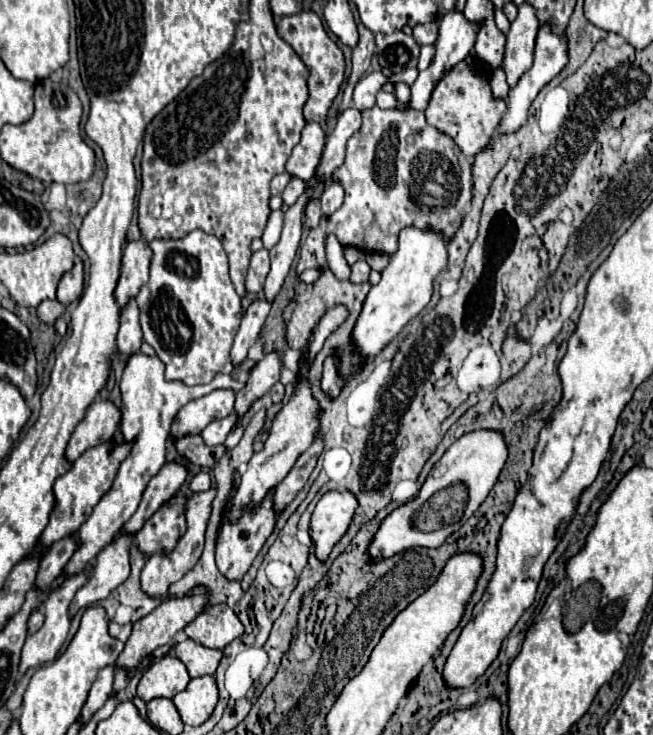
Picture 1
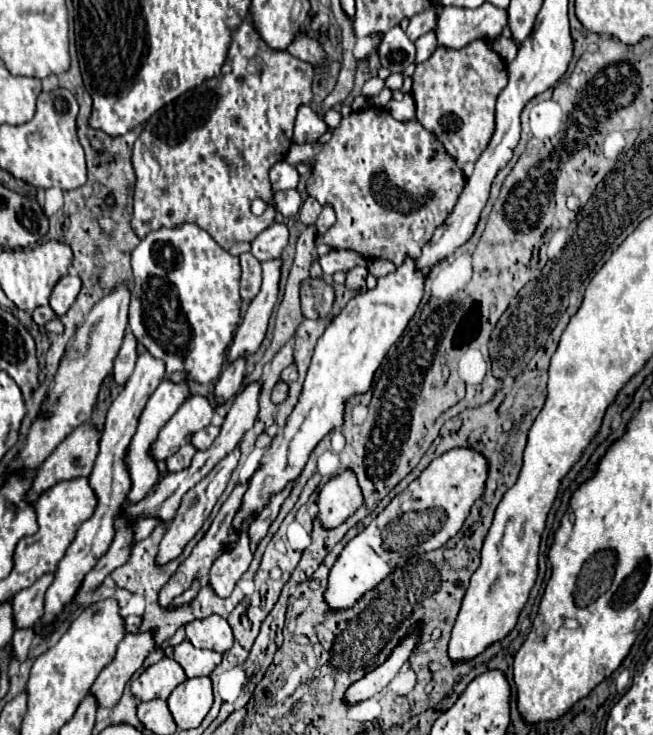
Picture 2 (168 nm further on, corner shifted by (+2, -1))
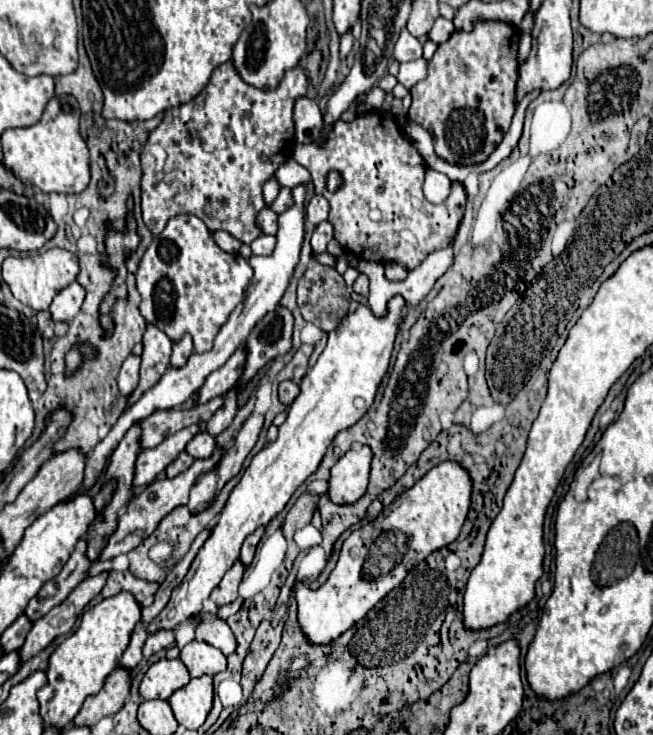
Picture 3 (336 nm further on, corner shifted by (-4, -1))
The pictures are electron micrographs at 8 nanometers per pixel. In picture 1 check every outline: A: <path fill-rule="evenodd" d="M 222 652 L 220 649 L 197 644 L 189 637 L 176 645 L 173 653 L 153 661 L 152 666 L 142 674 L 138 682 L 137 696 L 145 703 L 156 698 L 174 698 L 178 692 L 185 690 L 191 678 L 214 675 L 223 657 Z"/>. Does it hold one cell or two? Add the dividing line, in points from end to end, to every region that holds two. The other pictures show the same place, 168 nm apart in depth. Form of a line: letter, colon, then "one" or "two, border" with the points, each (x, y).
A: two, border (173, 652), (183, 665), (191, 677)

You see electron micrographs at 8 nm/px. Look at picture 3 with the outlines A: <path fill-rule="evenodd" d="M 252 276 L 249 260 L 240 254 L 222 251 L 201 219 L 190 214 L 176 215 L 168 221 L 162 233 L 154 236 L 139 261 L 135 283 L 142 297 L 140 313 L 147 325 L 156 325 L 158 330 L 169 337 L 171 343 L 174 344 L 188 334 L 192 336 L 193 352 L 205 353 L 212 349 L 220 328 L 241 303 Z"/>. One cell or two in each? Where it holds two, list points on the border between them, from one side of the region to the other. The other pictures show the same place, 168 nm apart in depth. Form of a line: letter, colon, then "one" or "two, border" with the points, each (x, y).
A: one

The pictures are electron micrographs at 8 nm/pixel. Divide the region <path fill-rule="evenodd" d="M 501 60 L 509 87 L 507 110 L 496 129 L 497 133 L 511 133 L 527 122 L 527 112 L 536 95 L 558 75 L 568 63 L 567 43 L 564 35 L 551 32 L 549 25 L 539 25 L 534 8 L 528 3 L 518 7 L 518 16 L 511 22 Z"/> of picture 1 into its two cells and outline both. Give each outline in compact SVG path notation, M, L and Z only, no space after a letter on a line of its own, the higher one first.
M528 3L518 7L518 16L511 22L501 60L509 89L516 87L525 72L530 70L534 60L535 41L539 22L534 8Z
M539 25L537 38L535 41L535 52L533 64L530 70L525 72L522 79L518 81L516 87L509 89L509 96L506 101L507 110L496 129L497 133L511 133L518 130L527 122L527 112L535 100L536 95L543 89L546 84L550 82L556 75L558 75L564 66L568 63L567 43L564 35L554 34L551 32L549 25Z

